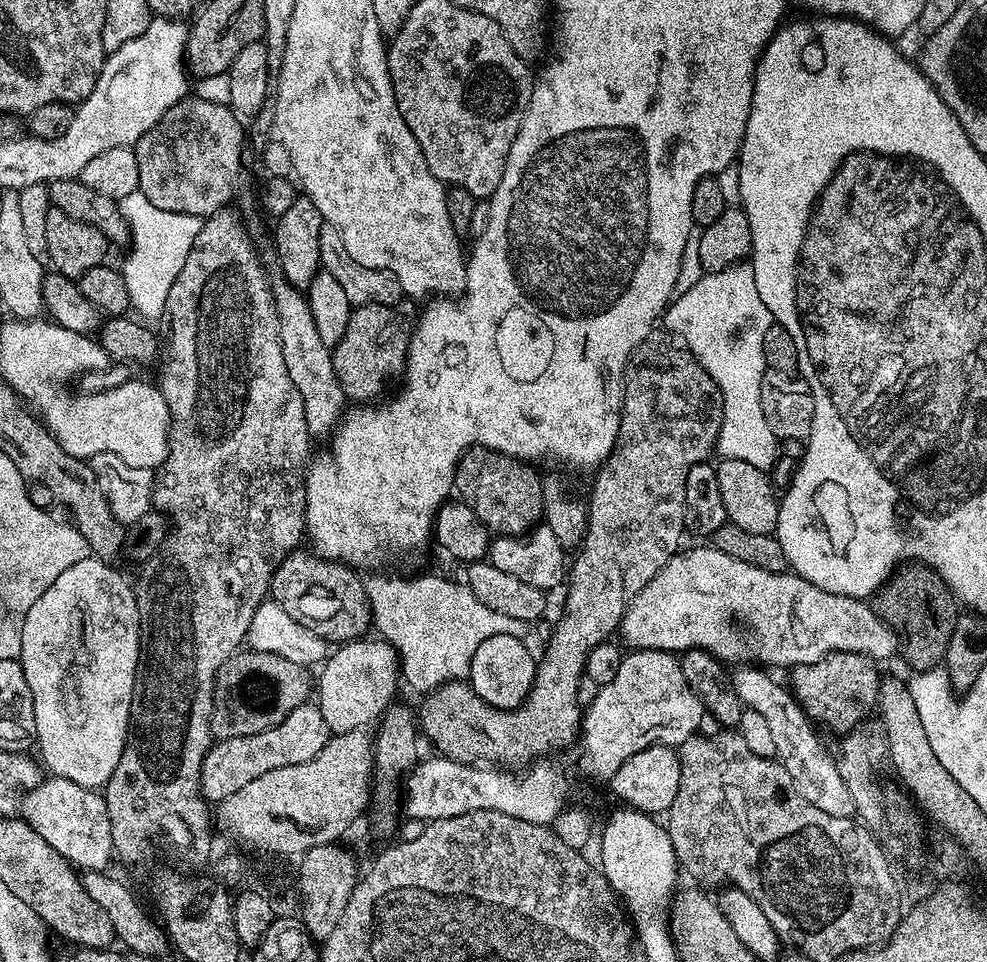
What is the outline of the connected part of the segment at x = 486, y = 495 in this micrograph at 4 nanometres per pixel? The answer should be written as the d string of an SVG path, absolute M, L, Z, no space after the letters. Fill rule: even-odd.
M479 446L460 456L454 492L493 533L522 536L541 523L544 515L544 482L535 467ZM460 495L460 496L459 496Z

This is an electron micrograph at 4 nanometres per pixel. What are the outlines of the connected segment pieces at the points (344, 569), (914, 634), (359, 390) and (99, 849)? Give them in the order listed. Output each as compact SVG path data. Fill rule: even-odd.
M293 550L277 563L272 569L270 598L294 622L336 646L367 637L373 627L372 607L361 573L338 560L323 560L311 550Z
M904 562L888 577L888 580L870 600L872 609L890 626L890 630L898 641L898 652L906 663L916 672L925 672L927 668L935 668L941 663L948 649L950 634L954 634L957 618L962 615L958 601L948 583L942 579L933 568L928 568L923 562Z
M362 304L353 307L350 322L346 322L346 334L342 334L332 349L334 374L349 401L375 401L385 395L384 387L391 380L399 381L405 375L414 320L402 309L394 304Z
M49 775L41 779L33 792L24 794L22 819L77 869L104 872L107 864L114 860L110 814L103 795L95 788L84 788L68 778Z

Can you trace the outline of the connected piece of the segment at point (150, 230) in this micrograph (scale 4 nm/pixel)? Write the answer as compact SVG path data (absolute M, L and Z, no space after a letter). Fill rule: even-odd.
M139 190L119 201L119 205L130 233L128 257L122 263L122 271L126 290L130 290L132 308L135 315L145 321L159 321L164 315L166 294L170 294L170 286L174 286L174 278L178 278L186 254L190 254L190 246L194 246L194 238L198 238L201 217L158 210L158 206Z

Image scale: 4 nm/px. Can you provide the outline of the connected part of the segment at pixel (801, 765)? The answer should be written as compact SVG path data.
M740 666L733 671L732 681L741 703L747 708L757 710L768 723L775 759L784 765L786 774L790 774L798 794L802 794L802 798L806 798L810 806L818 806L818 810L825 814L851 817L854 812L852 799L850 790L846 790L839 763L834 756L832 761L831 754L824 749L823 742L812 730L811 721L791 691L765 672L765 669L758 666Z

